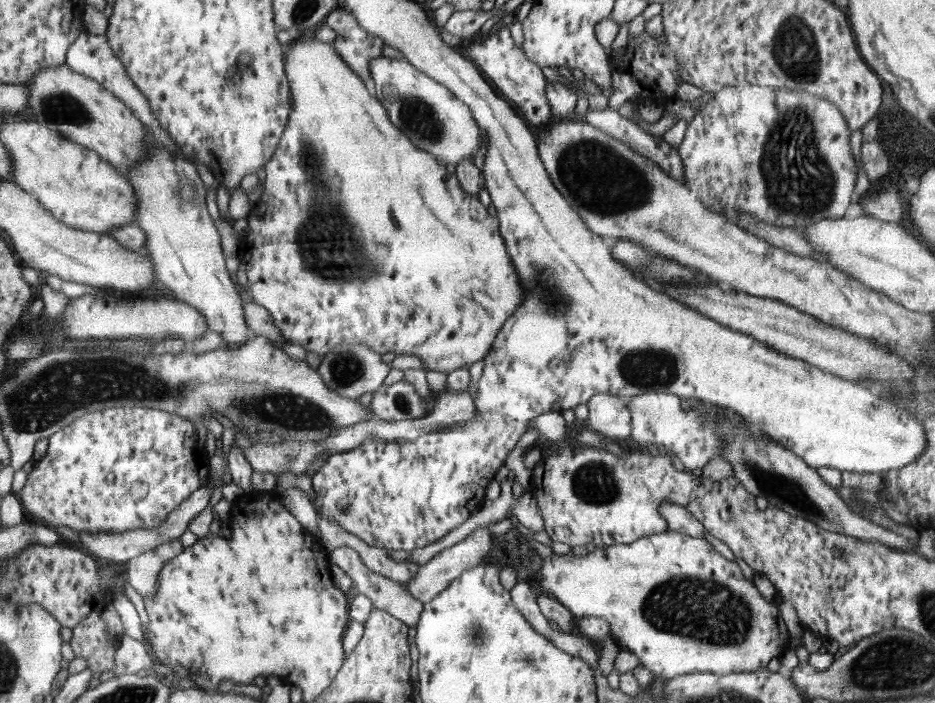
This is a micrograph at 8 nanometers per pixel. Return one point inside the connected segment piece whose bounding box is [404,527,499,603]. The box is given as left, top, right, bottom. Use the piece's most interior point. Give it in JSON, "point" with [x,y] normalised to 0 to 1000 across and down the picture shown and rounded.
{"point":[464,819]}

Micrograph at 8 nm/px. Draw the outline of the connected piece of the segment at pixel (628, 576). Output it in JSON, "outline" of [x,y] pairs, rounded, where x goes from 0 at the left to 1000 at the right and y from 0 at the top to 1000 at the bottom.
{"outline":[[[714,752],[710,758],[689,762],[676,774],[664,774],[655,777],[637,778],[635,785],[625,791],[617,791],[612,787],[605,789],[591,788],[587,795],[581,795],[580,808],[573,818],[573,828],[570,829],[572,839],[587,845],[596,852],[611,869],[616,879],[639,876],[651,885],[651,903],[666,925],[680,930],[684,947],[691,949],[702,963],[721,964],[734,959],[748,956],[763,957],[764,960],[776,960],[782,957],[807,956],[821,949],[826,936],[834,936],[844,919],[845,903],[843,893],[834,876],[834,863],[828,855],[820,855],[813,841],[807,835],[805,826],[798,824],[787,798],[776,795],[766,784],[766,780],[753,765],[740,765],[734,760]]]}

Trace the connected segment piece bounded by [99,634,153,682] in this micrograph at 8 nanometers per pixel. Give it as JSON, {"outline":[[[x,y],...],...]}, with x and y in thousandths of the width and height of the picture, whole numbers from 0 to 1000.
{"outline":[[[135,902],[130,905],[122,930],[122,945],[122,953],[107,960],[108,970],[126,960],[148,959],[150,953],[160,954],[164,950],[164,940],[157,929],[157,919]]]}

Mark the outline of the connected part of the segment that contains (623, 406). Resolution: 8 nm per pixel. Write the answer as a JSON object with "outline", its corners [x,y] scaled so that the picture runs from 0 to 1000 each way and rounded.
{"outline":[[[640,560],[628,573],[629,610],[646,623],[670,624],[676,617],[676,593],[671,568],[650,560]]]}

